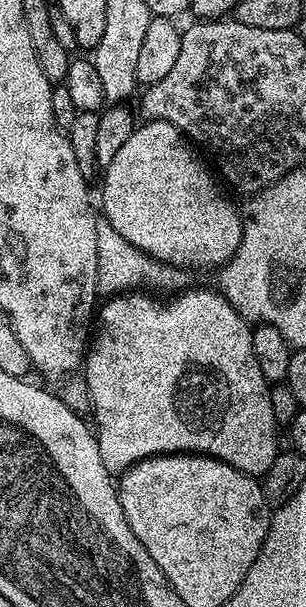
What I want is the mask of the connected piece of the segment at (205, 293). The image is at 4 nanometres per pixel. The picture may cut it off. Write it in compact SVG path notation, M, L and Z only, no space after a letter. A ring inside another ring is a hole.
M183 289L177 296L171 297L174 298L171 302L149 298L148 295L142 294L143 292L123 292L117 296L107 297L106 303L103 301L97 311L96 329L93 331L92 341L84 359L84 371L86 370L86 390L90 393L90 406L94 409L93 425L96 427L100 460L104 460L104 468L108 468L112 476L121 475L146 458L168 454L200 454L226 462L245 474L261 476L268 472L268 468L272 468L272 460L276 460L280 453L277 434L279 431L272 416L271 383L266 381L264 372L260 372L260 364L256 364L256 352L252 352L251 323L242 318L240 312L236 312L236 308L232 308L229 300L217 289L190 289Z

